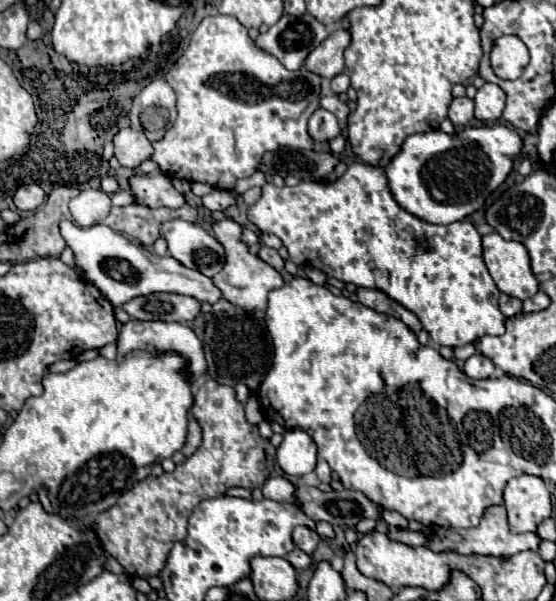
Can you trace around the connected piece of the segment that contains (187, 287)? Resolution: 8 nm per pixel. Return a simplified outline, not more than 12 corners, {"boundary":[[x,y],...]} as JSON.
{"boundary":[[60,223],[84,281],[122,307],[158,291],[214,305],[220,289],[114,229]]}

